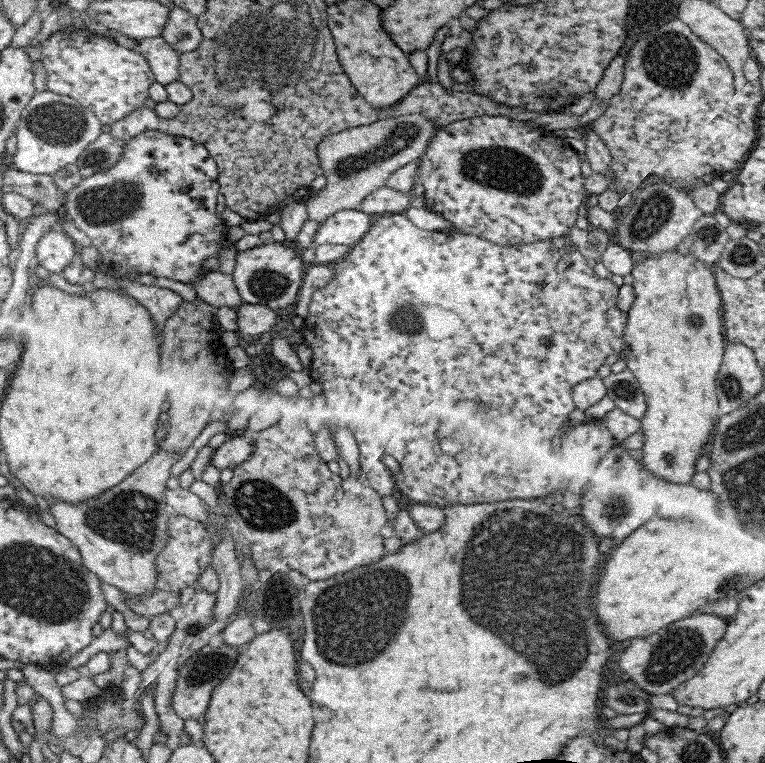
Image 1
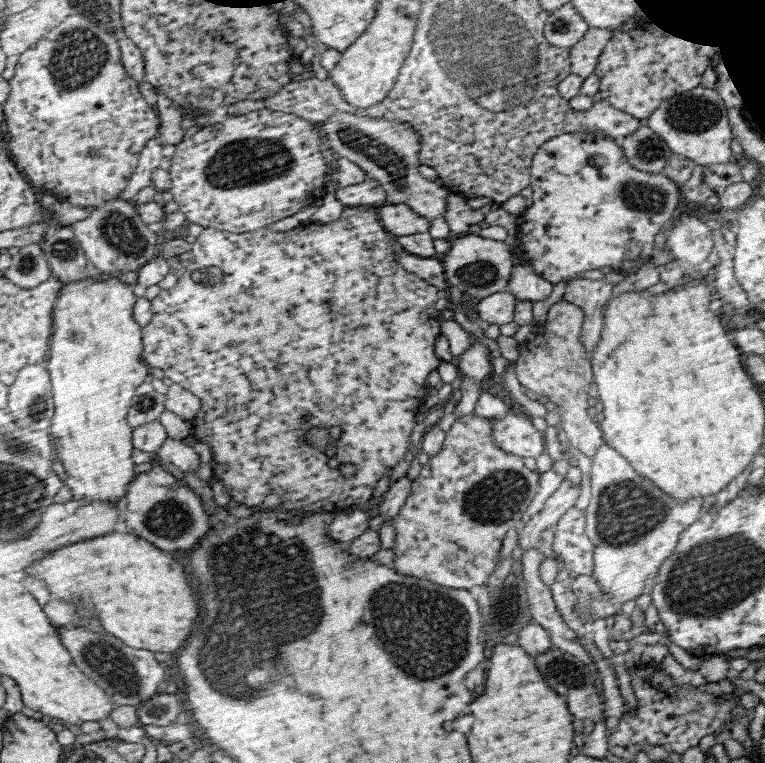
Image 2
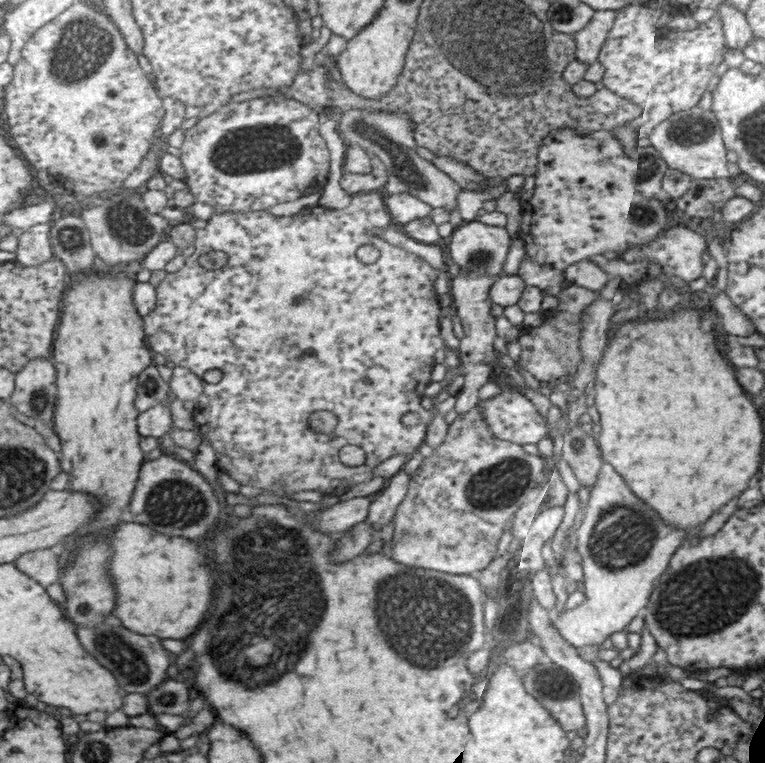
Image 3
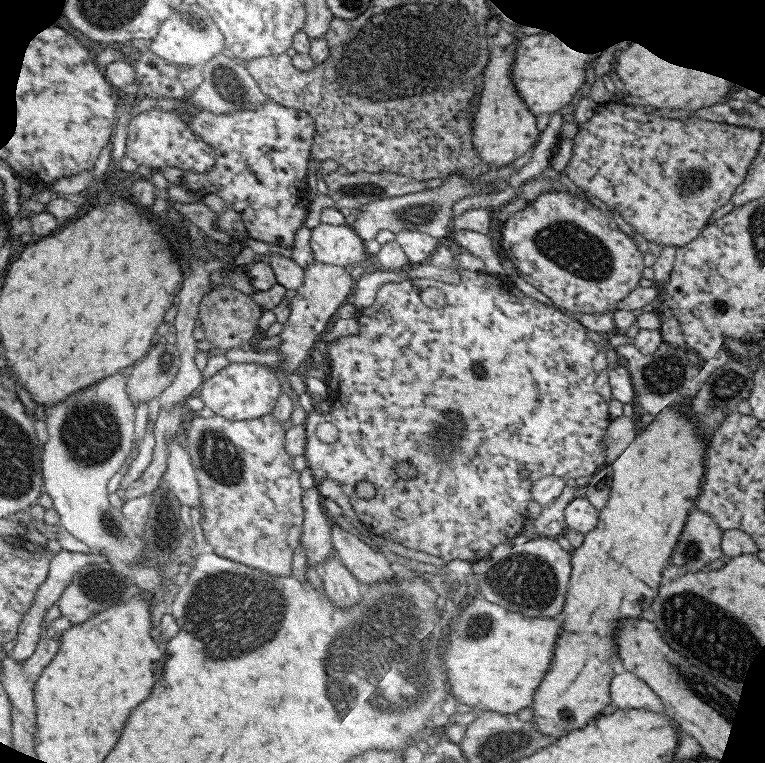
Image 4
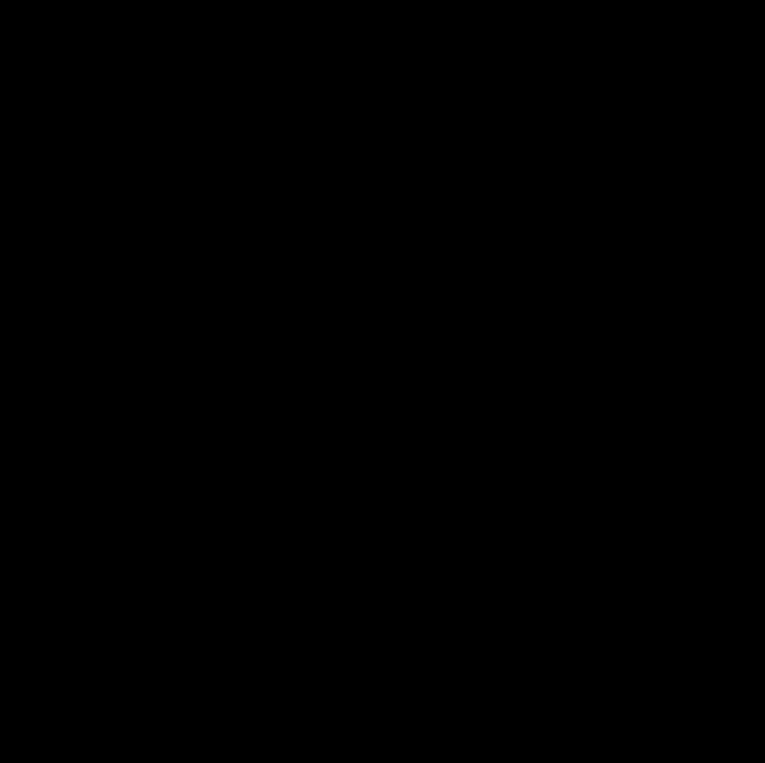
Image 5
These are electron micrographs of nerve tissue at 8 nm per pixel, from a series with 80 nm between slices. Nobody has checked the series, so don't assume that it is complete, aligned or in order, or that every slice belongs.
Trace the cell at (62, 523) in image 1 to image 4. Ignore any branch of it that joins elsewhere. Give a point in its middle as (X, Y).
(91, 432)

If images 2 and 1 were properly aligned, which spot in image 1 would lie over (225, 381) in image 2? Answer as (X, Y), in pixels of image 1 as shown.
(544, 368)

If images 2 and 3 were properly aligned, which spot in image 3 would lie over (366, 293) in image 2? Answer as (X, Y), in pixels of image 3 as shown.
(370, 277)

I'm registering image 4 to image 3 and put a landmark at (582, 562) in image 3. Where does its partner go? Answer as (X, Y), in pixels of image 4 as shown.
(118, 461)

